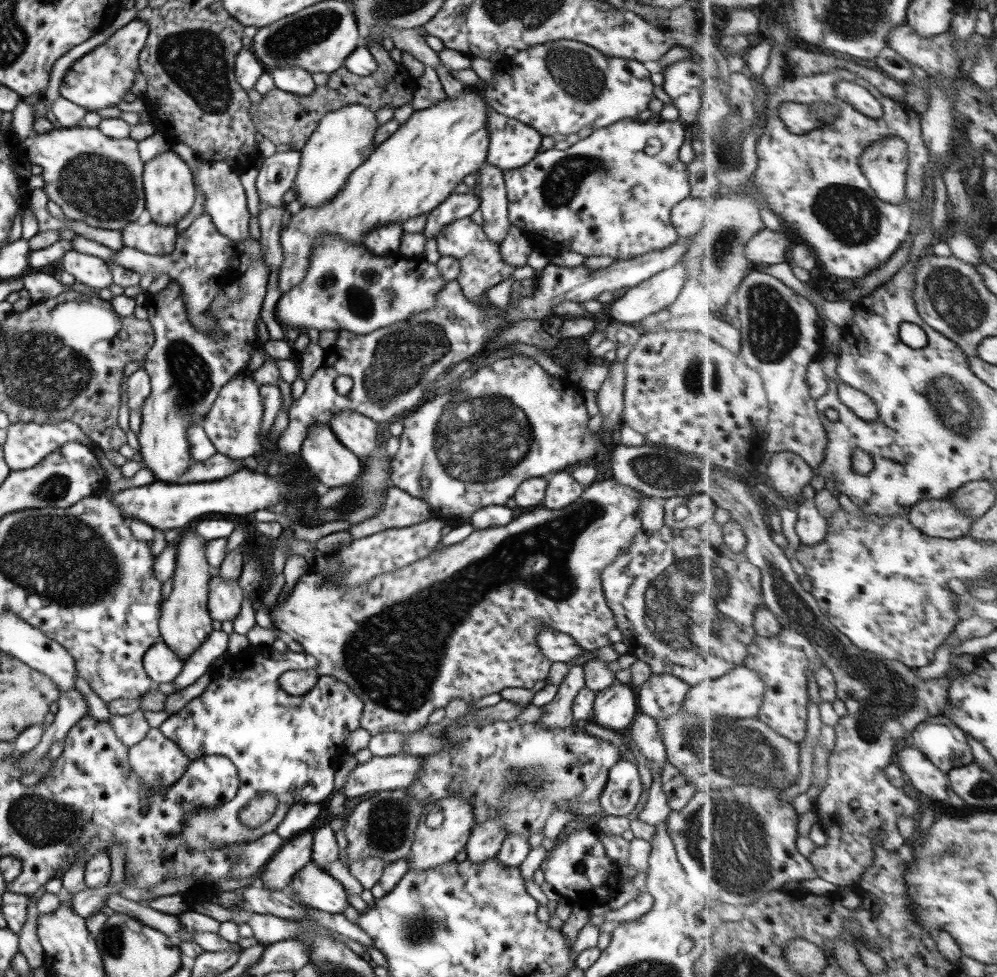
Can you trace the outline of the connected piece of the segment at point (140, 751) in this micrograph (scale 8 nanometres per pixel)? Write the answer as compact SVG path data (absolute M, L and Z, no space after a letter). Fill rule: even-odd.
M151 728L141 742L129 748L128 764L130 764L131 770L136 772L140 782L146 786L146 790L148 788L155 790L156 788L157 791L162 791L170 788L171 784L176 784L191 762L184 756L182 750L172 742L172 739L166 738L159 728Z

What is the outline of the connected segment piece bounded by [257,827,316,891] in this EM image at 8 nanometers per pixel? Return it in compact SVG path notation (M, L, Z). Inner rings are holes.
M316 827L310 828L287 840L263 867L257 885L264 886L266 890L285 891L290 886L292 877L311 861L315 829Z

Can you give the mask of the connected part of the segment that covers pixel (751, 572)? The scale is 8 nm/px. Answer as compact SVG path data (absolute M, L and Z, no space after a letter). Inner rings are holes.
M725 516L714 522L705 522L699 527L692 526L684 530L672 528L665 524L660 530L640 530L636 533L632 545L625 550L614 562L611 562L601 574L602 586L608 606L612 609L616 619L616 626L622 631L623 642L628 647L628 653L649 664L652 673L673 674L694 686L702 681L715 681L724 678L724 675L730 674L735 668L744 666L748 662L749 646L756 640L759 632L757 631L756 611L760 605L765 603L765 590L763 589L763 570L751 561L749 554L736 553L730 550L730 546L725 540Z

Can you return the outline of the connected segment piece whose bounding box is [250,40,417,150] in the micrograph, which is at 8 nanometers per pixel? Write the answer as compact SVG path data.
M370 40L365 43L368 50L378 64L378 68L370 76L358 76L346 68L336 69L330 74L328 82L315 87L314 92L308 96L300 96L290 92L284 92L274 87L270 92L263 94L259 105L251 102L250 113L252 122L255 123L257 132L269 138L276 144L292 144L294 149L300 150L310 135L319 125L320 119L333 110L348 106L352 103L366 105L376 112L380 107L390 105L396 108L408 102L412 102L417 87L417 78L402 64L390 57L389 51L384 49L378 40Z

